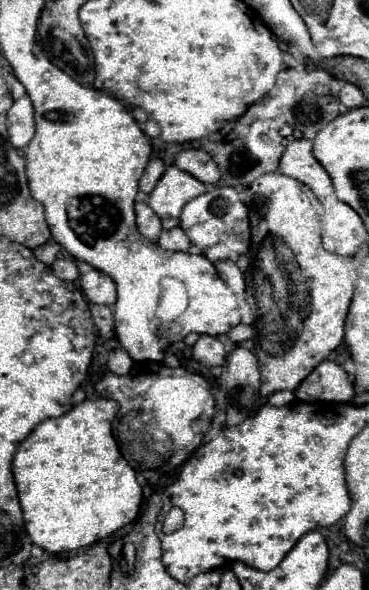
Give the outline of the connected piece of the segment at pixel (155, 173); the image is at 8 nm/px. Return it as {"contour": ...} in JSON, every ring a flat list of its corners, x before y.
{"contour":[[150,160,148,166,146,166,146,170,144,170,144,174,142,174,142,178,140,178,140,192,150,194,152,188,156,186,158,178,162,176,162,172,164,172,162,162,160,160]]}

